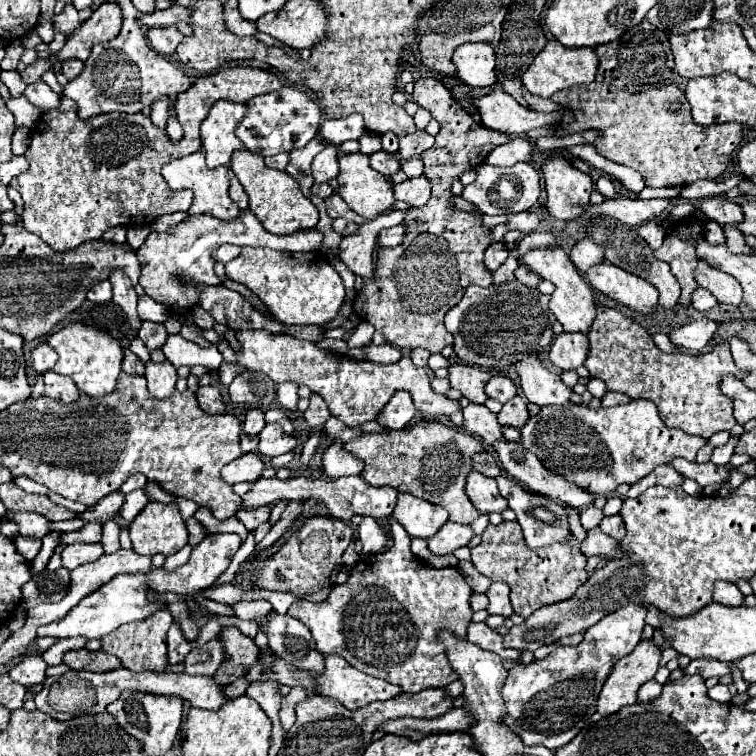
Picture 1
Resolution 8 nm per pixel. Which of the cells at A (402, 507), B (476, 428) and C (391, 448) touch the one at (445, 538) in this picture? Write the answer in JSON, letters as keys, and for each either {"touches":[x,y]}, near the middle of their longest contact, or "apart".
{"A":{"touches":[436,531]},"B":"apart","C":{"touches":[458,522]}}

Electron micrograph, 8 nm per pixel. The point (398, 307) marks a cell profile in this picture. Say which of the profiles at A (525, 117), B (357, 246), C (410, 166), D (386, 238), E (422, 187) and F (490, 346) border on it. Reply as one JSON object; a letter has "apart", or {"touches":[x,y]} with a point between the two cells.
{"A":{"touches":[495,130]},"B":{"touches":[373,270]},"C":{"touches":[423,165]},"D":{"touches":[402,239]},"E":{"touches":[430,193]},"F":{"touches":[456,304]}}

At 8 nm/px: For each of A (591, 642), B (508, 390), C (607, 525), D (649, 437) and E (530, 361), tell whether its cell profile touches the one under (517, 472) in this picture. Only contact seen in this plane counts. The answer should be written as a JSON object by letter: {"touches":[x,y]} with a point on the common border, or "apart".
{"A":"apart","B":"apart","C":"apart","D":{"touches":[555,472]},"E":"apart"}

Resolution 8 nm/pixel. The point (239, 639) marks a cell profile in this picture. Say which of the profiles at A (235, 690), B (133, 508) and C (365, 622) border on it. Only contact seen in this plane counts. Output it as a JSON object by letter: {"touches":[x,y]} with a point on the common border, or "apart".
{"A":{"touches":[234,681]},"B":"apart","C":"apart"}

